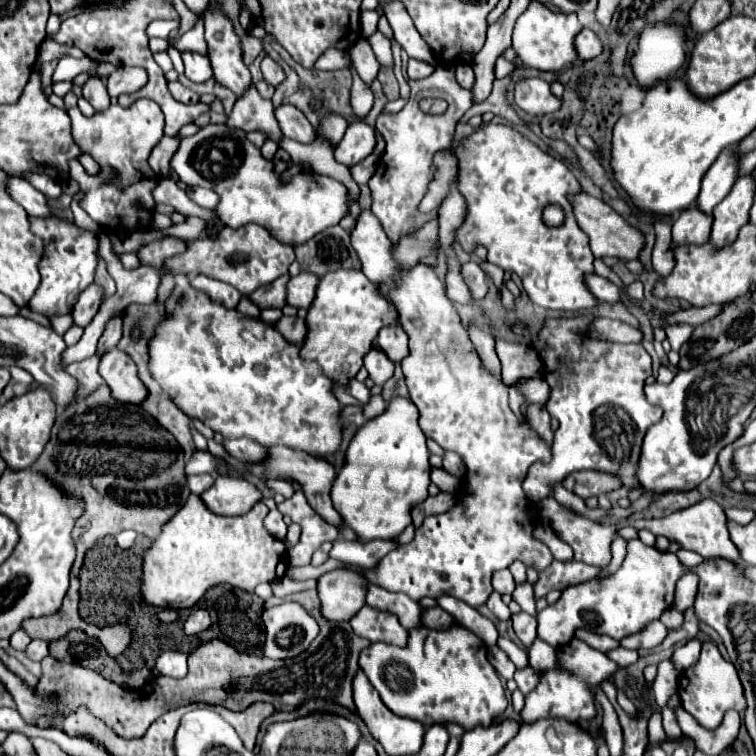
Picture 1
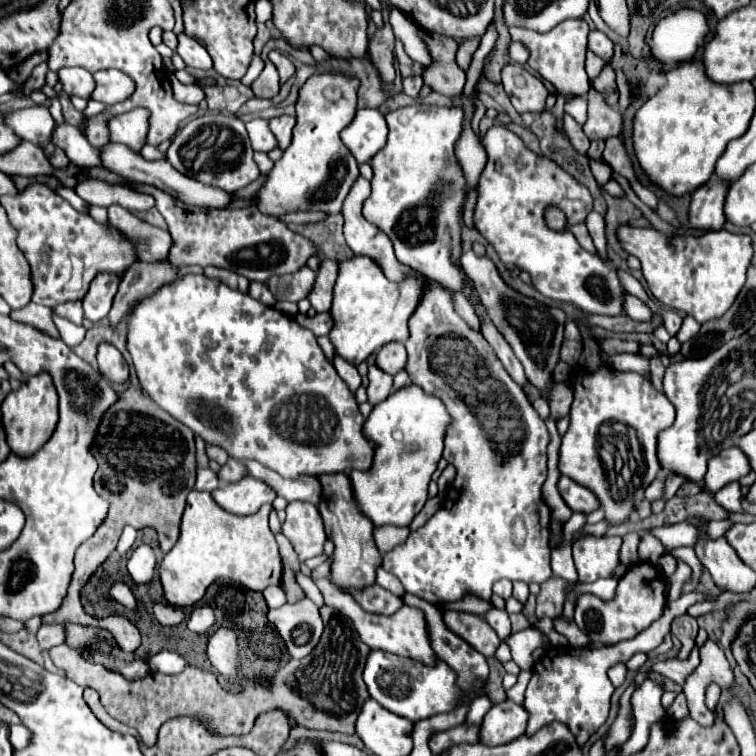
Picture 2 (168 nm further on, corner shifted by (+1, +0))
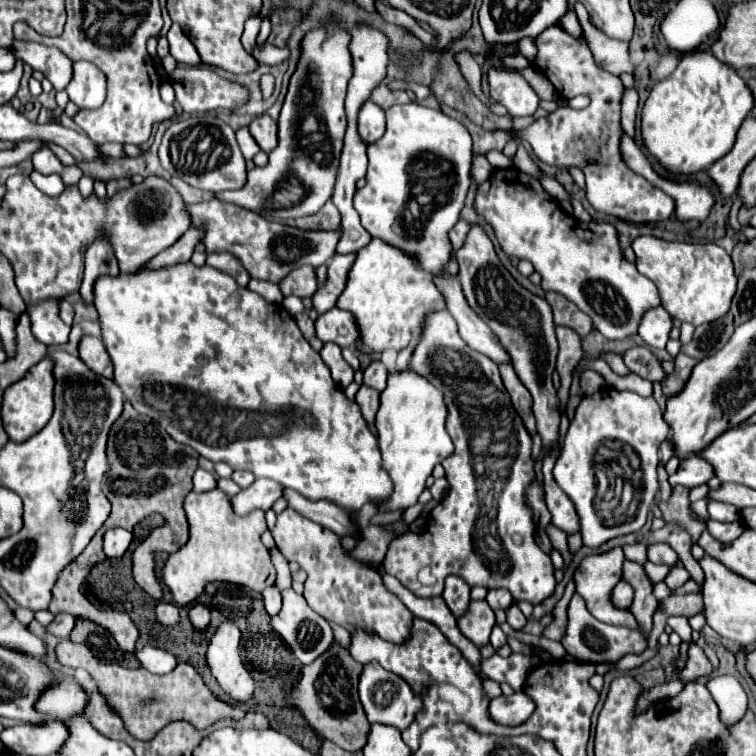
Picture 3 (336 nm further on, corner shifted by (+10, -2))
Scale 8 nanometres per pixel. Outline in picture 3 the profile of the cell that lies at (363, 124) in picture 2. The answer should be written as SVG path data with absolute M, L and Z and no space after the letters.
M367 101L359 111L359 133L367 143L381 139L385 133L385 111L373 101Z

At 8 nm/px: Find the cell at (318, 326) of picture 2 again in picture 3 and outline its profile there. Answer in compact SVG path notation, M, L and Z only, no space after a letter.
M337 307L319 315L319 319L315 321L315 329L321 341L325 343L333 341L339 347L355 347L361 341L359 327L353 313L337 309Z

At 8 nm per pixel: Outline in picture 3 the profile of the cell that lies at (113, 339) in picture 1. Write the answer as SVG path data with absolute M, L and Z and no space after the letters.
M191 227L191 229L189 229L173 247L161 251L161 253L159 253L157 257L153 257L145 267L159 269L159 267L167 267L167 265L177 265L177 263L189 261L191 255L193 255L195 245L201 241L201 235L203 235L201 229Z

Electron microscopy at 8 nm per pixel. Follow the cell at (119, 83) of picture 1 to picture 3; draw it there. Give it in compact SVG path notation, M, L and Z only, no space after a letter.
M75 61L73 63L73 77L69 85L65 87L69 99L79 107L79 109L97 109L105 101L105 75L89 61Z

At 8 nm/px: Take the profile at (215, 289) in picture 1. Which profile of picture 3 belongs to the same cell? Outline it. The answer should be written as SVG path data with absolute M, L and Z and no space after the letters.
M219 251L219 253L209 253L207 255L207 265L217 267L219 271L229 271L229 275L233 275L233 279L237 279L237 283L241 287L247 287L249 283L249 271L239 263L239 259L235 259L233 255Z

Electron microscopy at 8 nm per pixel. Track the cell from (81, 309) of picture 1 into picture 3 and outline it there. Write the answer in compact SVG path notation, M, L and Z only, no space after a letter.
M99 235L85 253L85 275L81 283L81 295L85 301L93 301L93 279L97 275L119 275L113 247L105 235Z

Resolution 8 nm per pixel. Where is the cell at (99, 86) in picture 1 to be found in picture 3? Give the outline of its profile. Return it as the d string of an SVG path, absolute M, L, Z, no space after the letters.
M15 39L11 51L19 61L41 71L51 81L55 91L63 91L67 87L67 83L73 75L73 67L71 67L73 63L57 47L47 47L41 43Z

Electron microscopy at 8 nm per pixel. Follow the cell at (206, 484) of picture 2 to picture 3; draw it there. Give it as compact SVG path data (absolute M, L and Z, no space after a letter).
M197 469L195 477L193 477L193 491L203 493L203 491L211 491L217 487L217 477L205 469Z

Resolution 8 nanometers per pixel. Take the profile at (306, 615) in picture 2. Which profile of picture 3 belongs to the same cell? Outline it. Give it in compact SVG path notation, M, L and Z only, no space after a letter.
M285 589L281 591L281 597L283 597L283 609L277 617L271 619L273 623L273 629L287 641L287 645L291 647L291 651L295 653L295 657L307 665L307 663L313 663L317 657L321 657L325 651L331 649L333 641L335 641L335 635L333 635L333 629L331 625L327 623L327 619L323 619L319 613L315 613L303 595L297 595L293 589Z

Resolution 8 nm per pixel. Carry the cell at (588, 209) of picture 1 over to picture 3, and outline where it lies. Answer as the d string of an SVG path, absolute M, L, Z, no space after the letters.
M641 235L633 241L633 251L637 255L637 271L657 285L663 307L675 321L697 327L711 323L729 311L737 277L733 273L731 257L723 247L715 243L675 243L653 235Z

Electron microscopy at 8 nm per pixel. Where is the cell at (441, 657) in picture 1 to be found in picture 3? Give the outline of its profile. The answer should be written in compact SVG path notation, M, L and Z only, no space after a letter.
M377 663L365 665L361 679L359 679L359 699L361 699L363 711L365 711L369 723L391 725L391 727L397 727L399 731L409 727L409 723L413 723L417 711L421 709L421 699L417 699L417 695L413 695L409 691L409 685L401 677L385 671L383 667L377 667Z

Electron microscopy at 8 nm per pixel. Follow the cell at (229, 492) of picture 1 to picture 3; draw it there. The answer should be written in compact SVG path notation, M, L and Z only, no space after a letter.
M255 479L251 487L243 489L239 495L233 497L233 507L239 515L247 515L255 509L269 511L279 497L283 497L281 483L269 479Z

